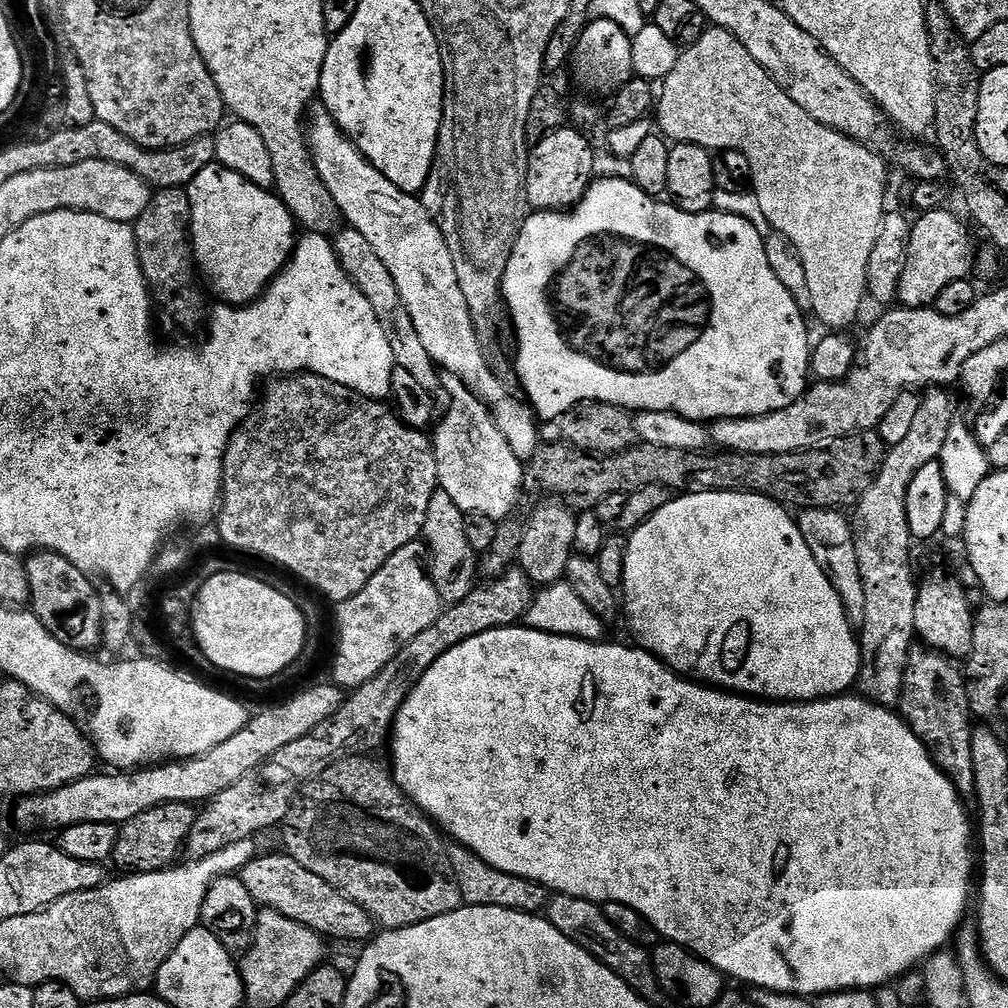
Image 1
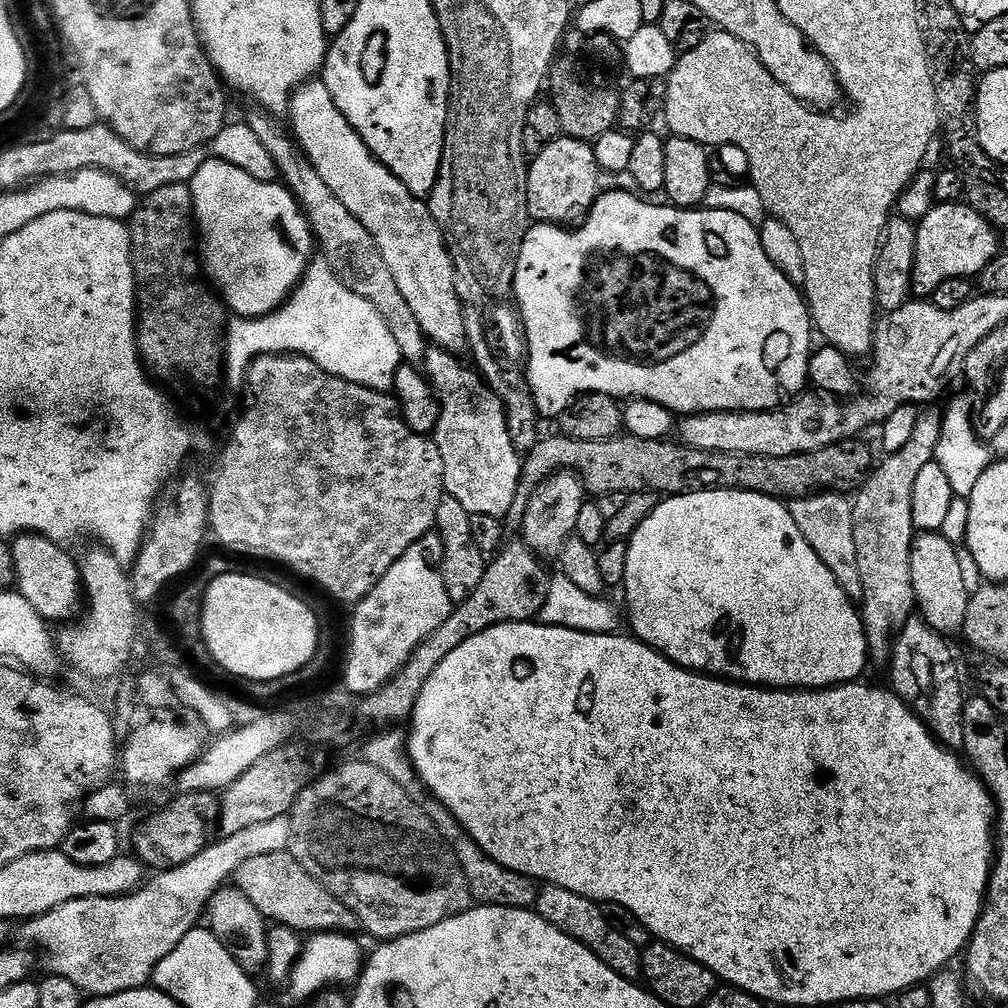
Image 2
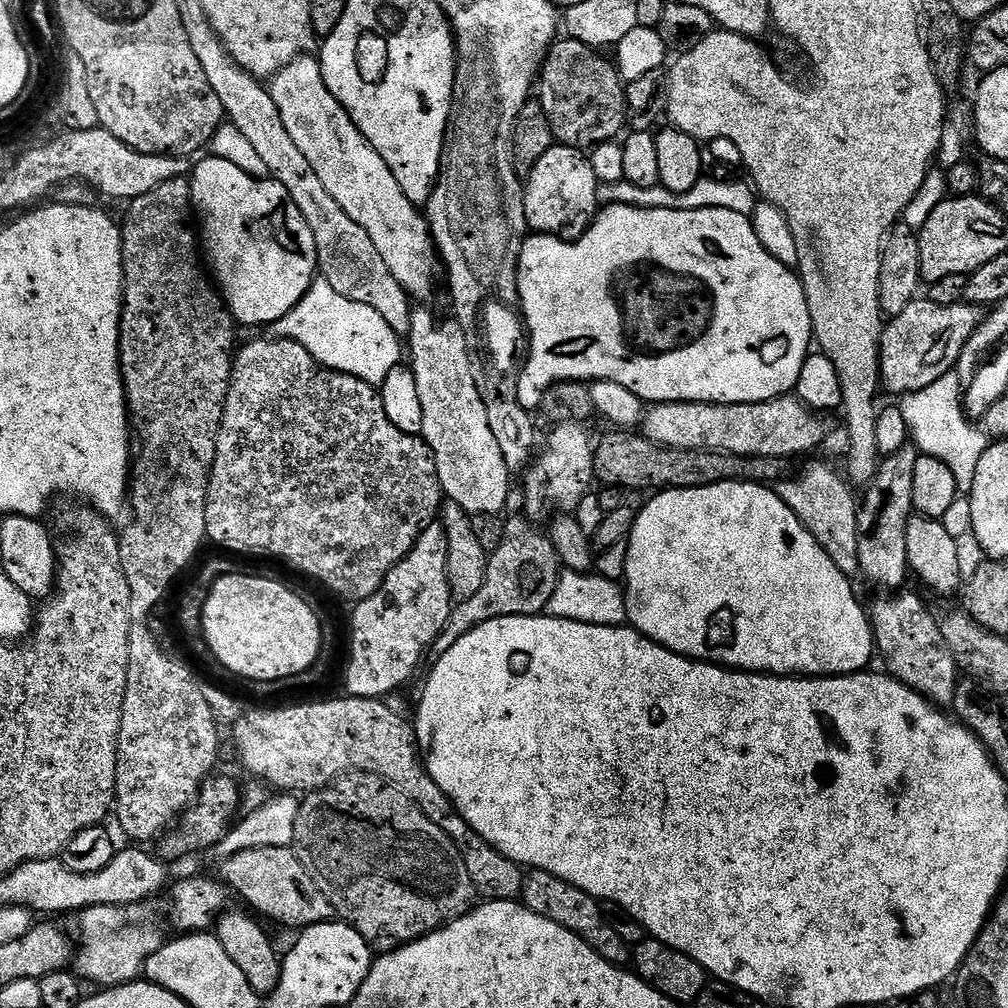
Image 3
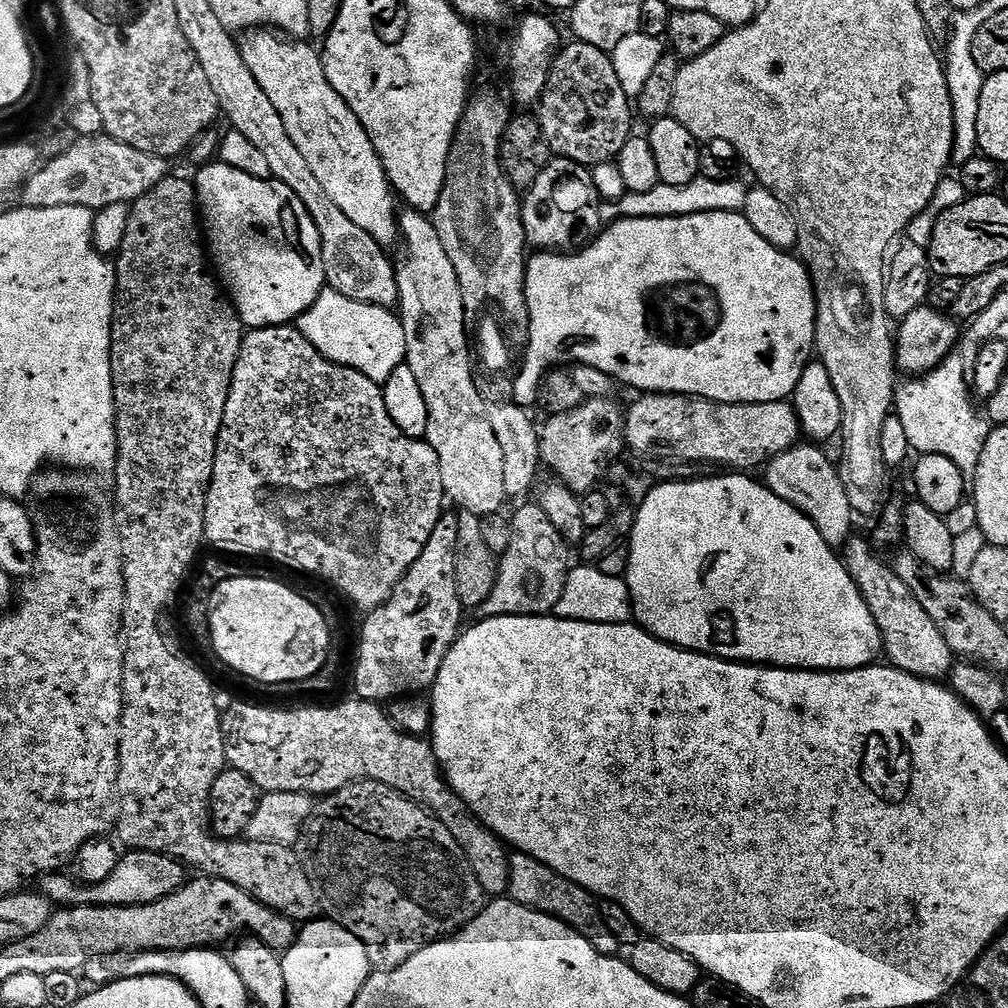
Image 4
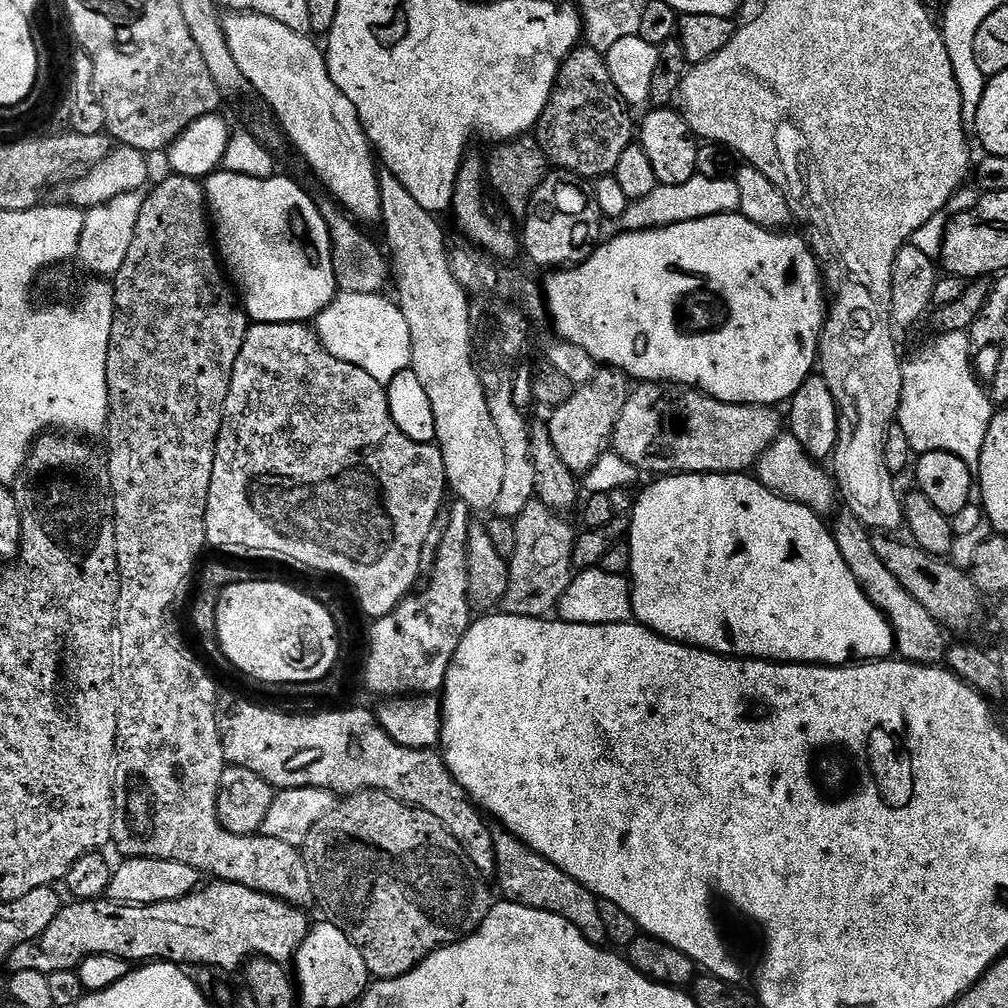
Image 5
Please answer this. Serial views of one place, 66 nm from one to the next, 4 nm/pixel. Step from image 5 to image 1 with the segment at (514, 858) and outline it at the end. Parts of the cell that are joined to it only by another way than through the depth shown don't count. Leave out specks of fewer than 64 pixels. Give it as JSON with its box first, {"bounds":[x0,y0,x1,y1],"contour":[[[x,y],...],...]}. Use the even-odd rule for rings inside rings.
{"bounds":[546,895,661,1001],"contour":[[[553,895],[548,901],[546,918],[566,938],[570,938],[578,946],[582,946],[591,956],[601,960],[618,978],[622,978],[632,989],[645,1000],[655,1001],[655,996],[661,995],[660,987],[656,985],[656,975],[652,969],[652,958],[647,948],[630,942],[606,918],[603,907],[593,904],[590,900],[579,900],[573,896]]]}

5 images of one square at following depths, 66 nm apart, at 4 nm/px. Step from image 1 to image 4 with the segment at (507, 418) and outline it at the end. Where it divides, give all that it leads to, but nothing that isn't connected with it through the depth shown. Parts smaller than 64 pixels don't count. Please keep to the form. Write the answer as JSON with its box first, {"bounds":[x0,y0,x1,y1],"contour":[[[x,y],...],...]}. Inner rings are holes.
{"bounds":[240,30,400,246],"contour":[[[252,30],[244,38],[240,44],[240,53],[246,66],[250,66],[250,74],[254,74],[254,78],[258,78],[258,86],[266,90],[266,98],[270,98],[274,110],[278,110],[278,115],[282,117],[286,134],[294,138],[294,146],[298,146],[302,158],[306,158],[310,170],[318,177],[318,183],[326,189],[326,195],[341,208],[346,218],[350,218],[350,222],[354,222],[354,226],[362,226],[362,230],[366,230],[370,238],[385,246],[391,246],[395,240],[397,243],[400,236],[398,207],[396,208],[398,197],[362,122],[358,122],[354,110],[346,106],[338,90],[330,86],[321,53],[317,49],[315,52],[308,44],[295,44],[298,43],[295,39],[281,38],[272,30]]]}

